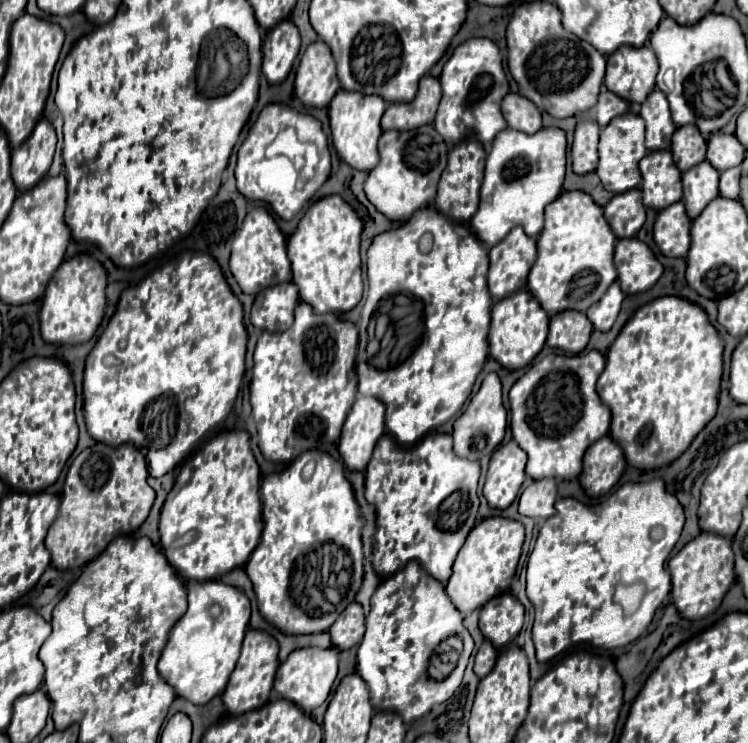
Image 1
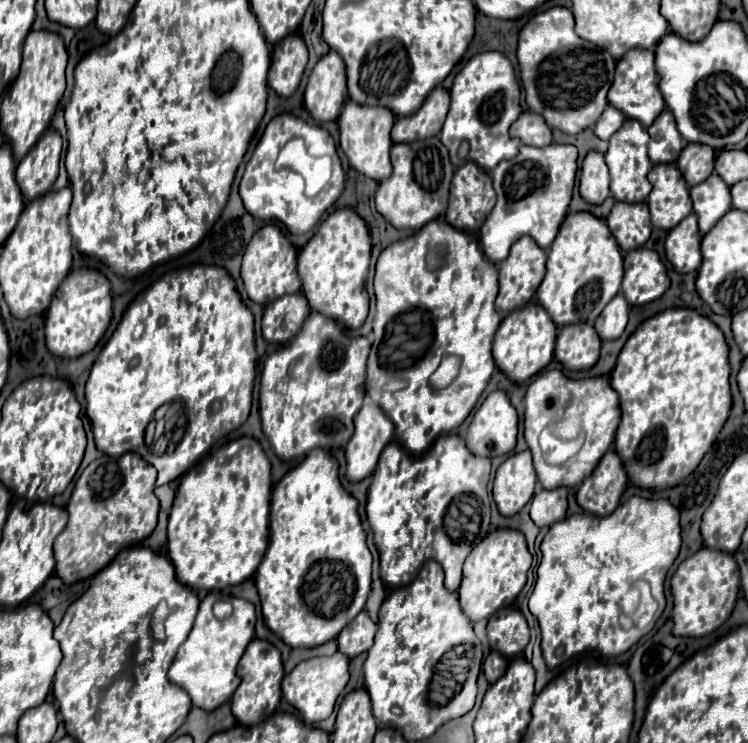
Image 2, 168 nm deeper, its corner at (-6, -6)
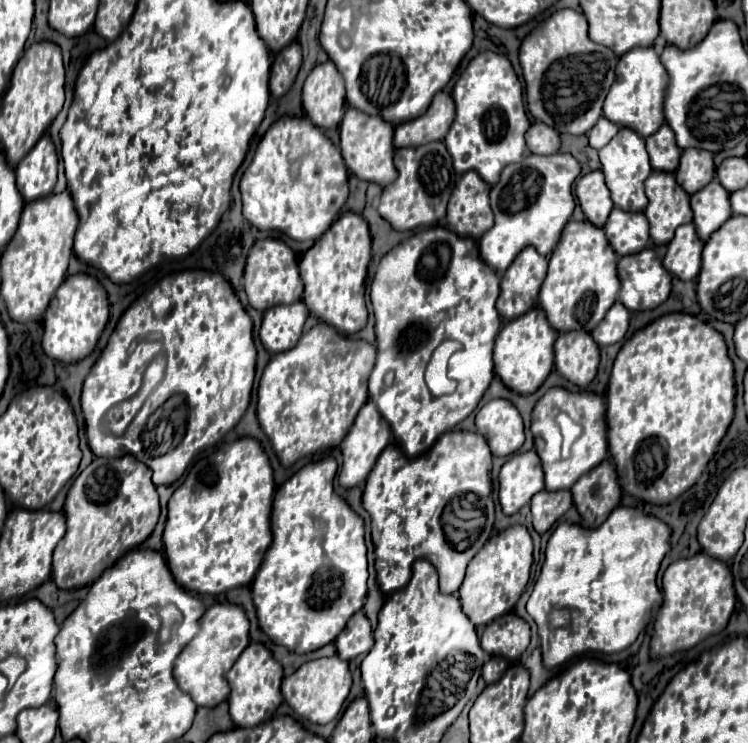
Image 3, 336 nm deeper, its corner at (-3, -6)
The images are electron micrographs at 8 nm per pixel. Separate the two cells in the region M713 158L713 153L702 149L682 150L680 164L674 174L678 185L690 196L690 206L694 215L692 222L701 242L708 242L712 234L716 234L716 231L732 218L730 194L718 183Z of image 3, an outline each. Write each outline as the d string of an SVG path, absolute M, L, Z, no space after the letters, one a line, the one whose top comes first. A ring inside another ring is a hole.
M702 149L682 150L680 164L674 175L678 185L689 196L701 191L716 178L713 158L713 153Z
M713 178L701 191L690 196L693 225L701 242L708 242L732 218L729 191Z

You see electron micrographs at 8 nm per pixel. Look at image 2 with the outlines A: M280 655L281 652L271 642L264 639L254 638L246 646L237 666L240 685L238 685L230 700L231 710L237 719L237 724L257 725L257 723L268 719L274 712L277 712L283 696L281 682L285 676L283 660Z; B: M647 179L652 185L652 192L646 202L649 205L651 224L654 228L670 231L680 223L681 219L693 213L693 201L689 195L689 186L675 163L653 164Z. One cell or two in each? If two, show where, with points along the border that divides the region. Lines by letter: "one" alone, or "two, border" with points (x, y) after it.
A: one
B: one

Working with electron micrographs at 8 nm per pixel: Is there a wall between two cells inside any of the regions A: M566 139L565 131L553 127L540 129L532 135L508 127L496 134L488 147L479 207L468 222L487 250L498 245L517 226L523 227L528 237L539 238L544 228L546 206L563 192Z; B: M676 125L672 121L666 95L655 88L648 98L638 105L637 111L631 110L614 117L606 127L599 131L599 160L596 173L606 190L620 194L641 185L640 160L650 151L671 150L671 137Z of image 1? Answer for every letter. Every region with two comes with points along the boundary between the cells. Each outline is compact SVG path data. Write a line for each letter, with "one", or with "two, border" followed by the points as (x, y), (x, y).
A: one
B: two, border (637, 110), (639, 116), (644, 121), (644, 145), (648, 152)

